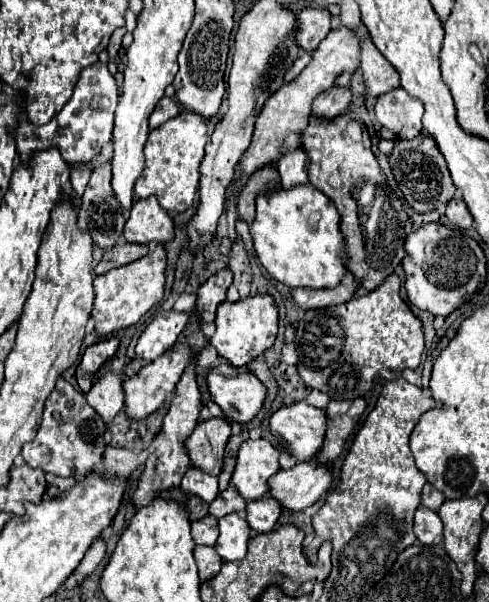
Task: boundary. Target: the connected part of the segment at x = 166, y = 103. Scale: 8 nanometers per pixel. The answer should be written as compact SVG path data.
M163 97L163 99L157 103L155 111L151 113L149 127L151 127L151 129L155 129L155 127L163 125L165 121L169 121L171 117L177 117L177 113L179 113L179 105L177 105L171 97Z

